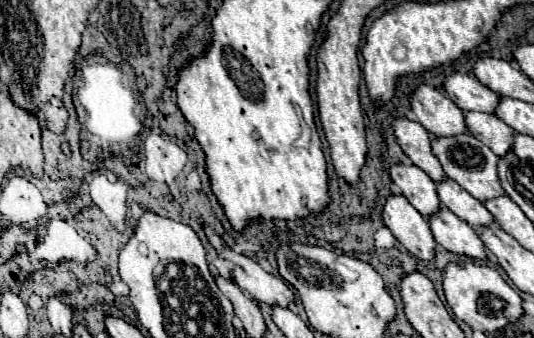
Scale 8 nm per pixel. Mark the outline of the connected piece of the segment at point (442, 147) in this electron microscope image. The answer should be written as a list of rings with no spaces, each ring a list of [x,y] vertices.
[[[459,134],[459,136],[451,136],[451,138],[433,138],[431,146],[433,146],[433,152],[439,158],[447,178],[455,180],[461,188],[465,188],[477,200],[485,202],[485,200],[505,194],[505,190],[499,182],[499,176],[497,176],[497,160],[499,158],[475,136]]]

